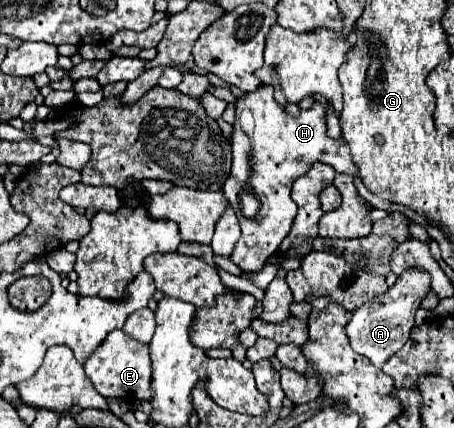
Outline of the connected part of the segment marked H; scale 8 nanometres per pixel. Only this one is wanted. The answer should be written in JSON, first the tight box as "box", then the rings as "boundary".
{"box":[224,86,358,274],"boundary":[[[260,86],[256,92],[246,94],[244,98],[238,98],[236,102],[236,124],[234,124],[234,132],[232,132],[232,172],[224,184],[224,194],[228,198],[228,202],[232,204],[238,220],[240,220],[240,228],[242,228],[242,236],[236,242],[236,248],[230,256],[230,260],[240,266],[240,270],[244,274],[256,274],[264,268],[266,260],[278,252],[282,240],[286,238],[286,234],[290,232],[292,220],[296,216],[296,204],[290,198],[290,190],[296,178],[304,176],[310,166],[314,162],[324,162],[330,164],[336,172],[344,172],[350,176],[358,176],[358,168],[352,164],[350,160],[350,152],[348,146],[342,138],[330,138],[326,134],[326,120],[324,120],[324,106],[322,104],[314,104],[308,110],[300,110],[296,104],[286,104],[280,106],[274,100],[274,88],[272,86]]]}

